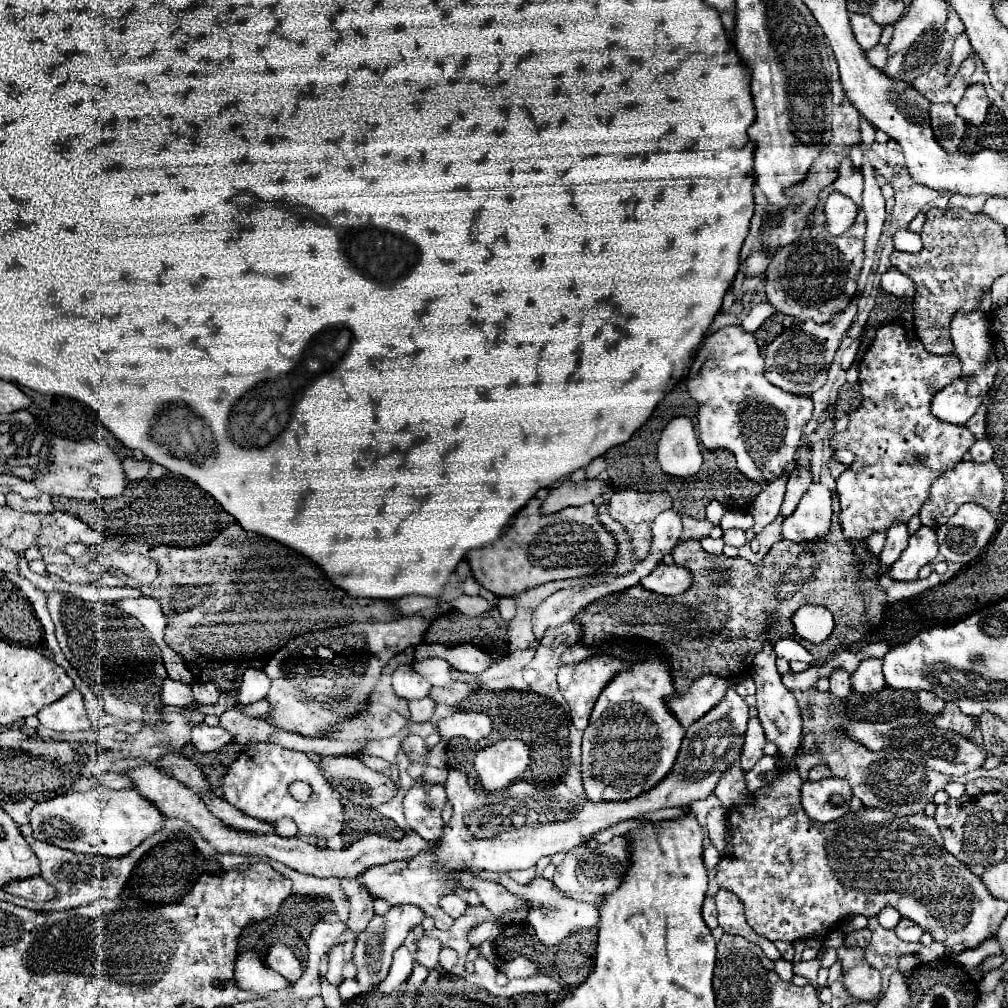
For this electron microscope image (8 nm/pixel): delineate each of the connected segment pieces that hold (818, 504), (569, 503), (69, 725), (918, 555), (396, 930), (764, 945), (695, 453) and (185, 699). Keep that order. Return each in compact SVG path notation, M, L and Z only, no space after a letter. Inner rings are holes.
M813 481L797 509L783 519L783 539L815 541L823 537L829 531L831 513L831 491L823 483Z
M563 479L551 495L543 503L543 513L555 513L565 507L577 507L577 505L587 505L591 503L597 495L611 491L607 481L601 479L583 479L583 481L571 481Z
M71 691L59 701L43 707L37 713L37 719L43 727L55 733L71 733L71 731L85 731L91 727L89 715L83 707L83 697L79 691Z
M923 525L917 533L911 535L907 549L901 553L901 557L893 563L889 575L899 581L911 581L917 579L917 573L923 565L933 563L937 557L937 535L933 527Z
M395 905L389 909L389 913L375 915L369 921L367 929L363 933L359 933L357 945L353 951L353 961L357 965L357 979L365 991L377 987L387 977L393 951L405 941L405 937L409 935L409 929L421 925L423 919L425 919L425 913L421 907L417 907L417 905Z
M719 889L719 893L715 895L715 901L717 901L719 925L723 927L725 933L741 935L747 941L757 943L763 949L763 953L773 961L781 959L781 953L777 951L777 947L769 939L763 939L761 935L755 935L755 931L751 931L749 923L745 921L745 915L743 915L743 903L731 891Z
M675 417L667 423L657 451L657 459L663 461L663 471L669 475L691 477L701 469L701 447L687 417Z
M173 679L163 681L163 687L161 687L161 703L163 705L181 707L181 705L187 705L189 701L193 701L193 693L191 693L189 685L173 681Z

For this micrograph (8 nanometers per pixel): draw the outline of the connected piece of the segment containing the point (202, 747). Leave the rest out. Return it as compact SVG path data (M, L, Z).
M199 723L191 729L191 743L203 753L217 751L219 747L229 745L231 741L233 741L231 733L225 731L223 727L209 727L207 723Z

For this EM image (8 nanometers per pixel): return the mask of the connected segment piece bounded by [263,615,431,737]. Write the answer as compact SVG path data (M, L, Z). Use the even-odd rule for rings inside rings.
M409 615L389 623L349 623L291 639L263 665L271 679L271 689L265 697L269 701L267 723L307 737L339 731L345 721L353 719L369 703L387 661L409 645L419 645L429 625L429 617Z

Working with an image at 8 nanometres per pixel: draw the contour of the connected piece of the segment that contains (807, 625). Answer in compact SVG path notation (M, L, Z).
M803 605L795 613L797 615L793 615L793 625L795 625L795 631L803 639L807 639L811 643L821 643L831 635L833 615L825 607L821 607L821 605Z

